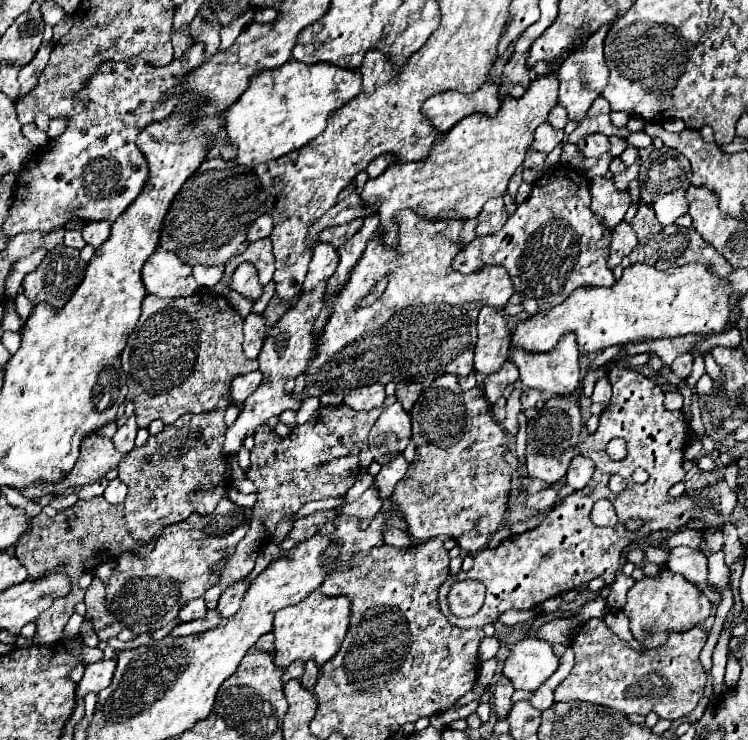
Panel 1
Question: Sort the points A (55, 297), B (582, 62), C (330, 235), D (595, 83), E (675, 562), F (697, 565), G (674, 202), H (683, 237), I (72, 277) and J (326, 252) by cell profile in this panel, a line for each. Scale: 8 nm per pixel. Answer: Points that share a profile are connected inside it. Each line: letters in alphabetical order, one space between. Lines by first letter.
A I
B D
C
E F
G
H
J

